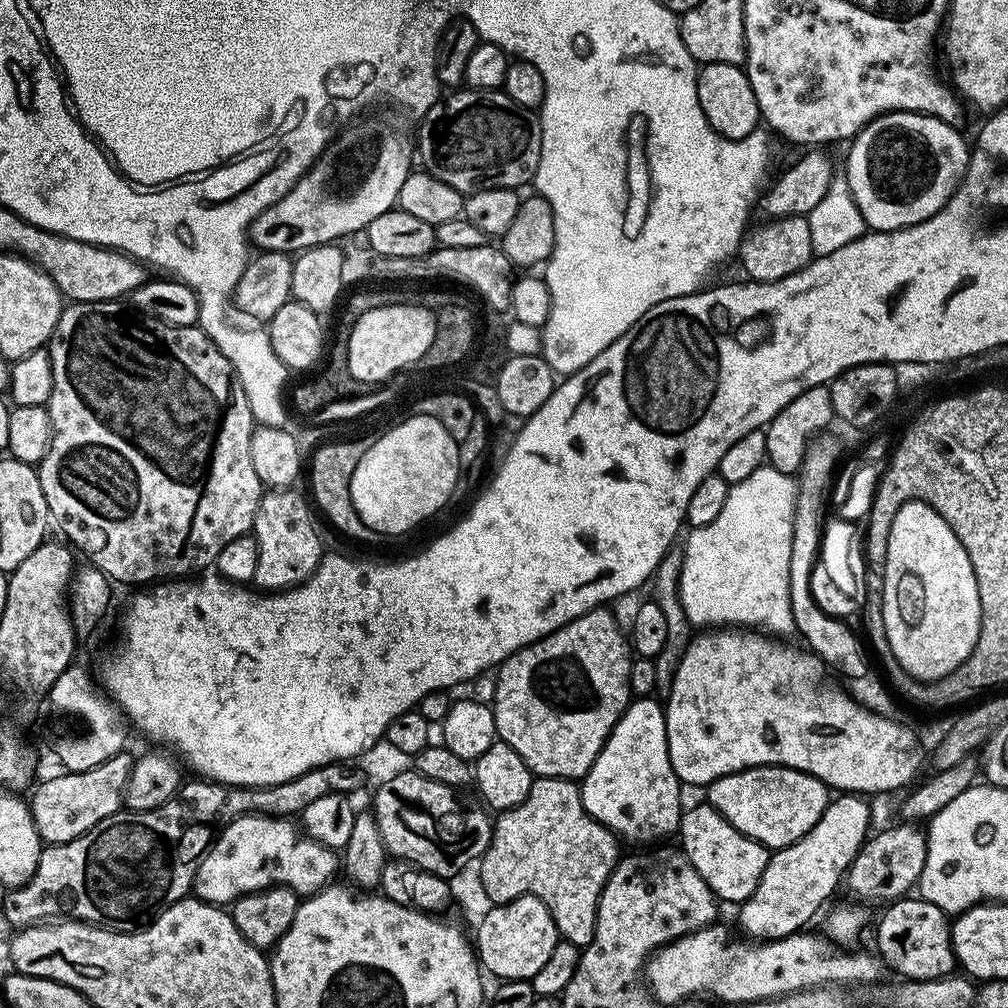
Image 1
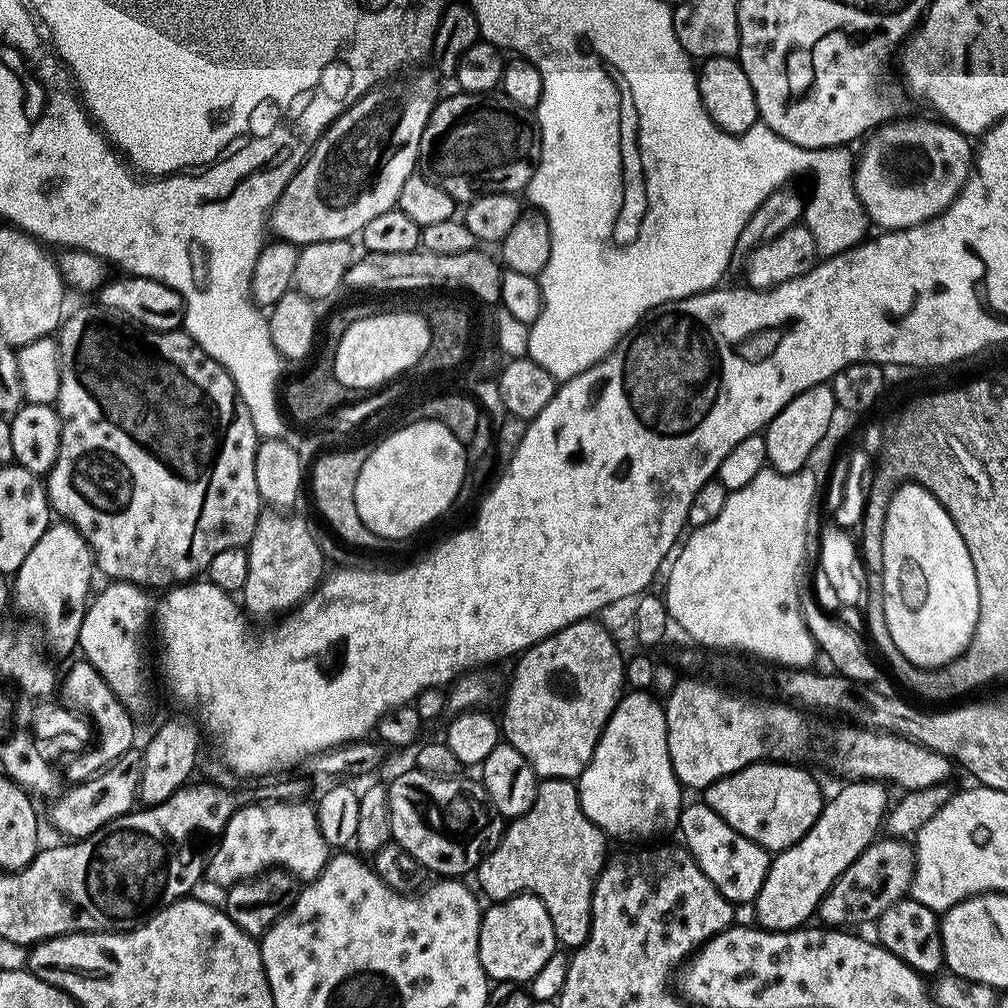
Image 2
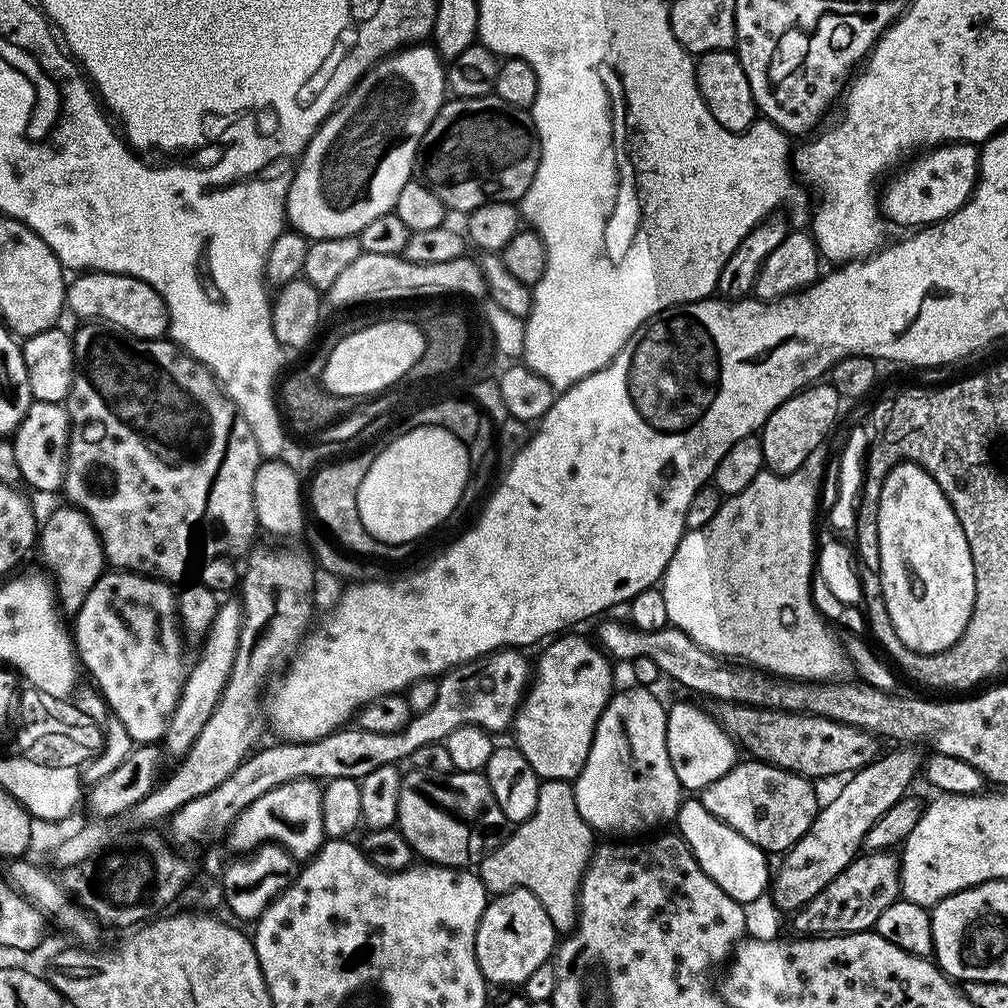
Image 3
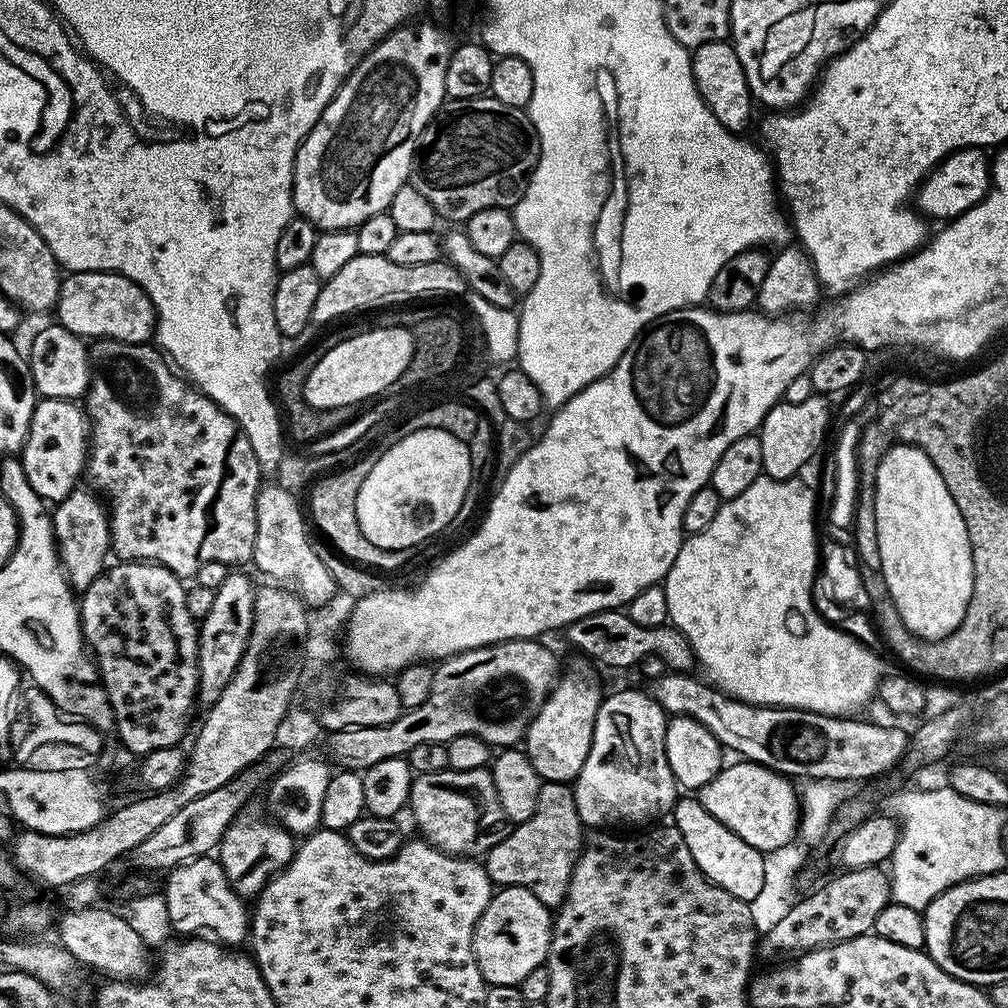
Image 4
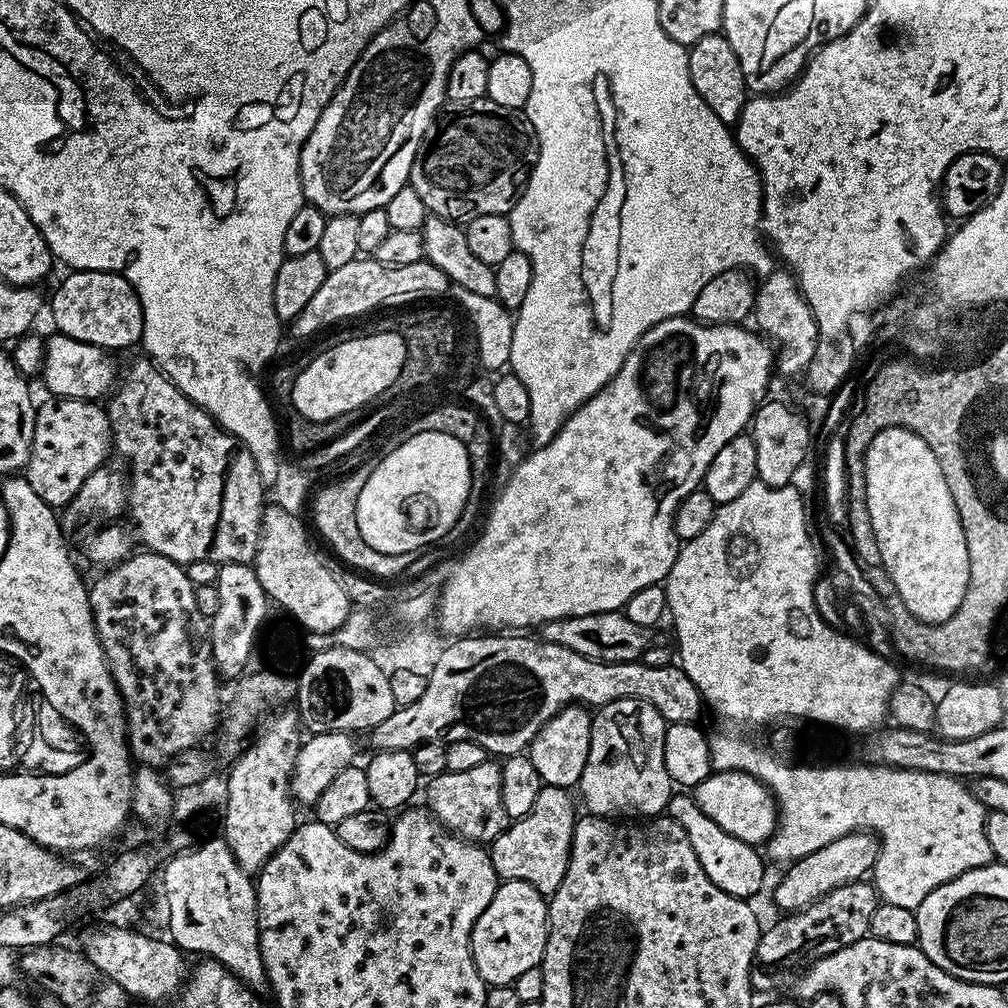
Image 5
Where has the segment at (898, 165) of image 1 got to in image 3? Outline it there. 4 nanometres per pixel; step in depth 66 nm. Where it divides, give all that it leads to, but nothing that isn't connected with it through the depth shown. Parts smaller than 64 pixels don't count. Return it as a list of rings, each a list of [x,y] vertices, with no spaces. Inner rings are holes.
[[[942,144],[933,146],[921,151],[915,158],[909,159],[891,177],[893,180],[885,188],[883,185],[878,207],[889,221],[892,219],[896,224],[905,224],[908,230],[937,224],[939,220],[953,216],[971,198],[979,174],[980,148],[977,145]]]

